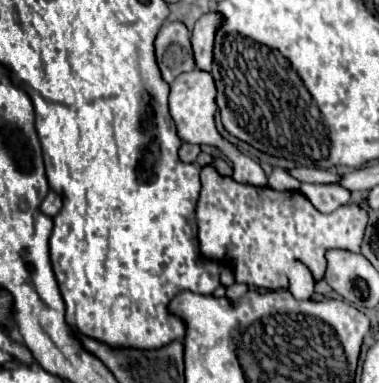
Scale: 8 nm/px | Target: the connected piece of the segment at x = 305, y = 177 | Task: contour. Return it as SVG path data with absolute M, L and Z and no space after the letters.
M292 168L288 170L296 180L300 182L312 182L312 184L334 184L338 182L338 174L328 172L328 170L318 170L318 168Z

